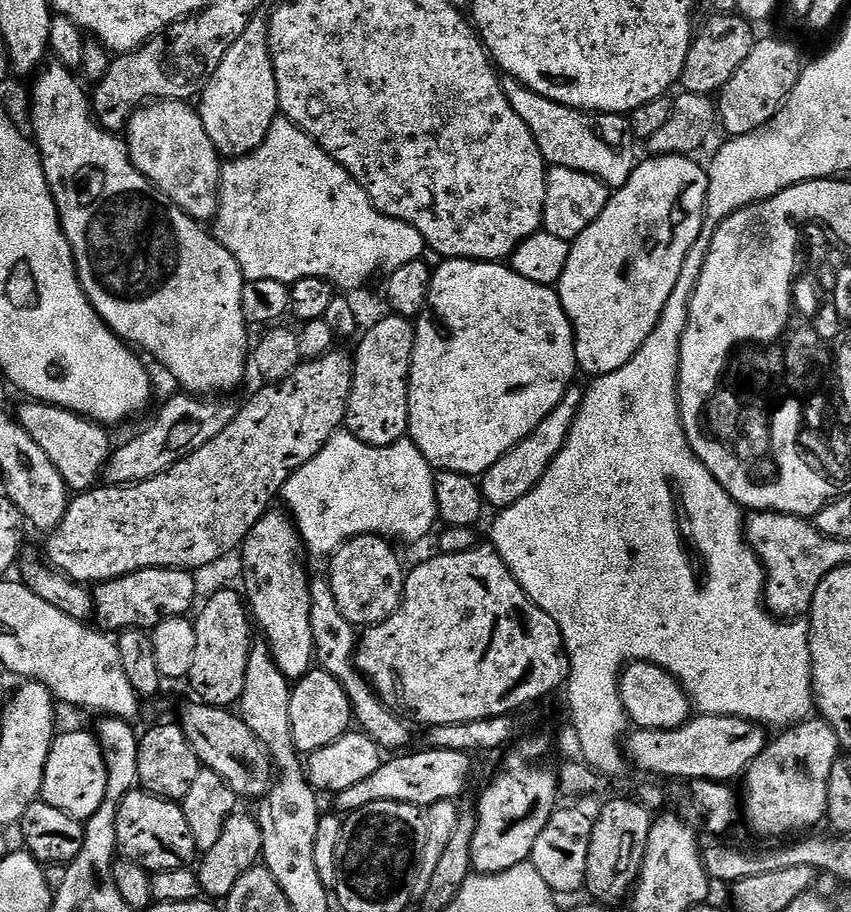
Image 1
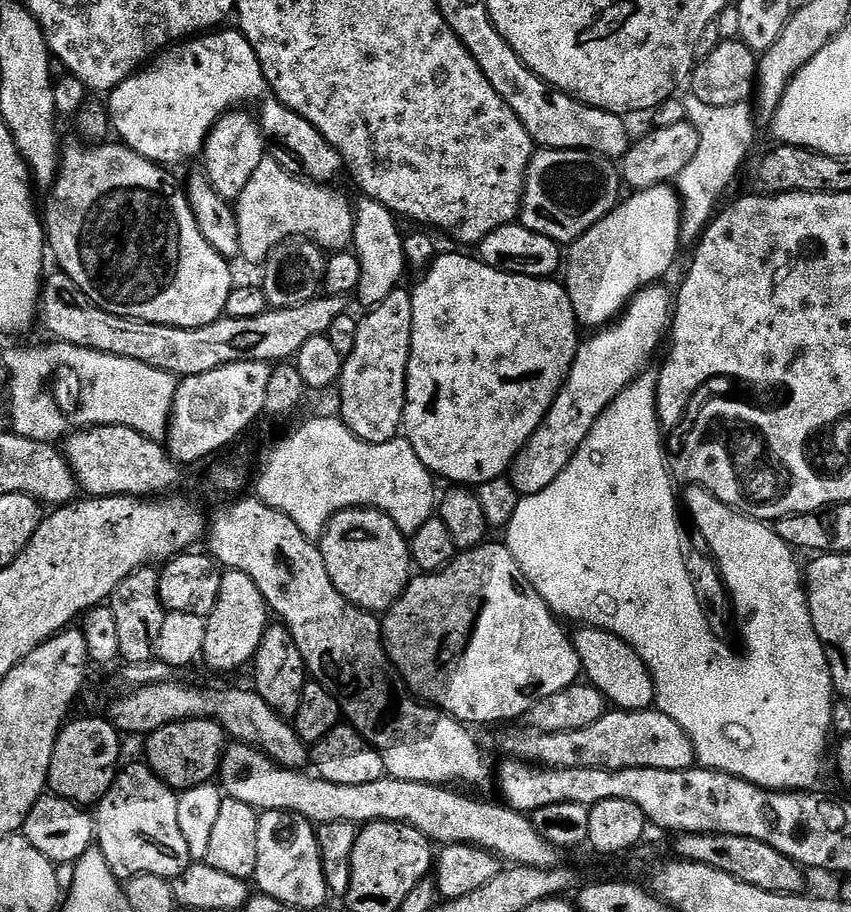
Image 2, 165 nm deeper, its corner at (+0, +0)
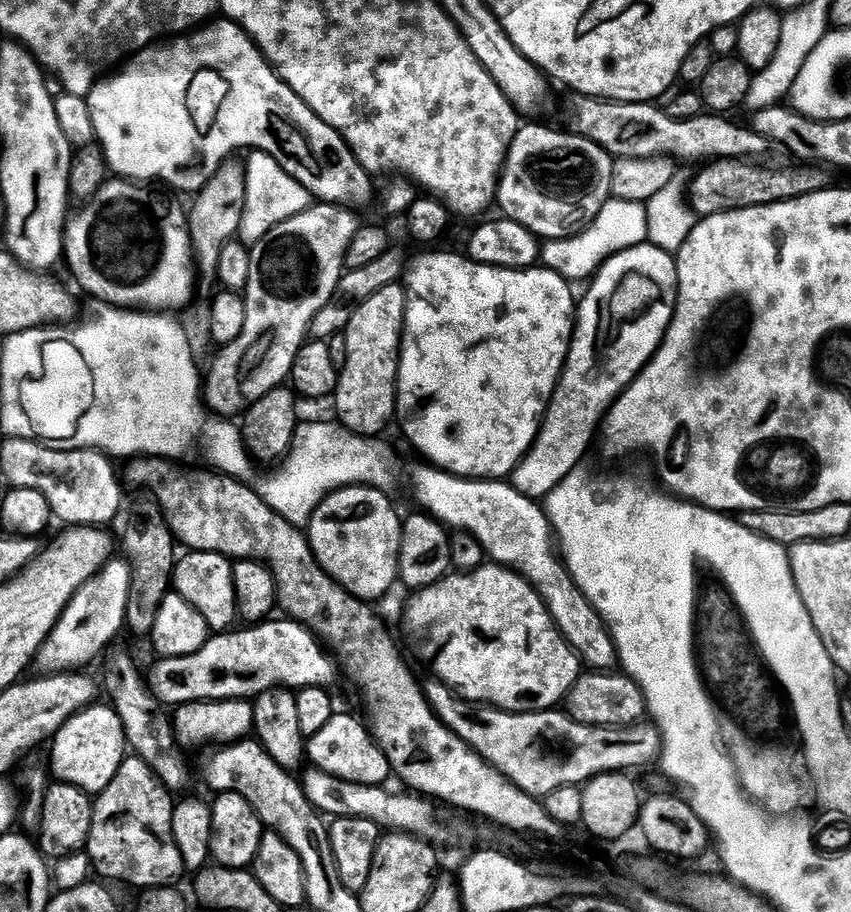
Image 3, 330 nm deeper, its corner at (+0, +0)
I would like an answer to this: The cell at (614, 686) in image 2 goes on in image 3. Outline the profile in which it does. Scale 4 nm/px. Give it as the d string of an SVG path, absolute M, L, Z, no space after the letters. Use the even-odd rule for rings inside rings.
M423 466L412 480L416 500L427 515L452 530L474 534L482 542L485 557L517 572L544 599L548 613L566 642L589 669L612 670L617 667L616 644L604 619L582 594L554 547L554 533L545 509L513 488L511 483L494 480L469 480L454 476L435 466Z

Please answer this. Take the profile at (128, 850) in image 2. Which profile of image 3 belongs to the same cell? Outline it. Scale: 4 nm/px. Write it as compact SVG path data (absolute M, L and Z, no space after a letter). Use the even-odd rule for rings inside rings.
M129 755L118 766L118 774L110 778L110 786L99 792L92 806L86 853L96 876L105 876L100 877L105 881L121 880L143 890L175 885L176 879L185 875L182 854L178 854L178 842L174 842L172 796L139 756Z

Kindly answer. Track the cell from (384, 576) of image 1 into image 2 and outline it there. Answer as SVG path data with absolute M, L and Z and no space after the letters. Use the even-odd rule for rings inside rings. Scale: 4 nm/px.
M347 508L346 510L342 510L332 519L332 521L330 521L330 523L328 523L328 525L325 526L324 535L320 537L318 547L322 554L322 562L326 562L326 574L330 574L330 582L334 582L338 594L345 596L345 598L347 598L347 600L354 606L358 606L359 608L364 609L364 611L373 614L387 613L389 608L396 605L397 598L401 596L405 588L408 587L408 581L414 572L409 541L402 533L400 533L396 523L391 520L386 513L378 511L377 508Z

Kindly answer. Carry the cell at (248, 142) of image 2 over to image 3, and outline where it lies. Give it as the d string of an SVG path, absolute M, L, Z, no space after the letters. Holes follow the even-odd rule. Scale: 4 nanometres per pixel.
M229 158L224 161L210 182L198 193L195 193L192 212L187 213L188 233L192 238L192 248L197 259L198 276L201 281L216 280L218 258L222 255L222 246L237 239L242 214L246 206L246 170L245 161L240 158Z

